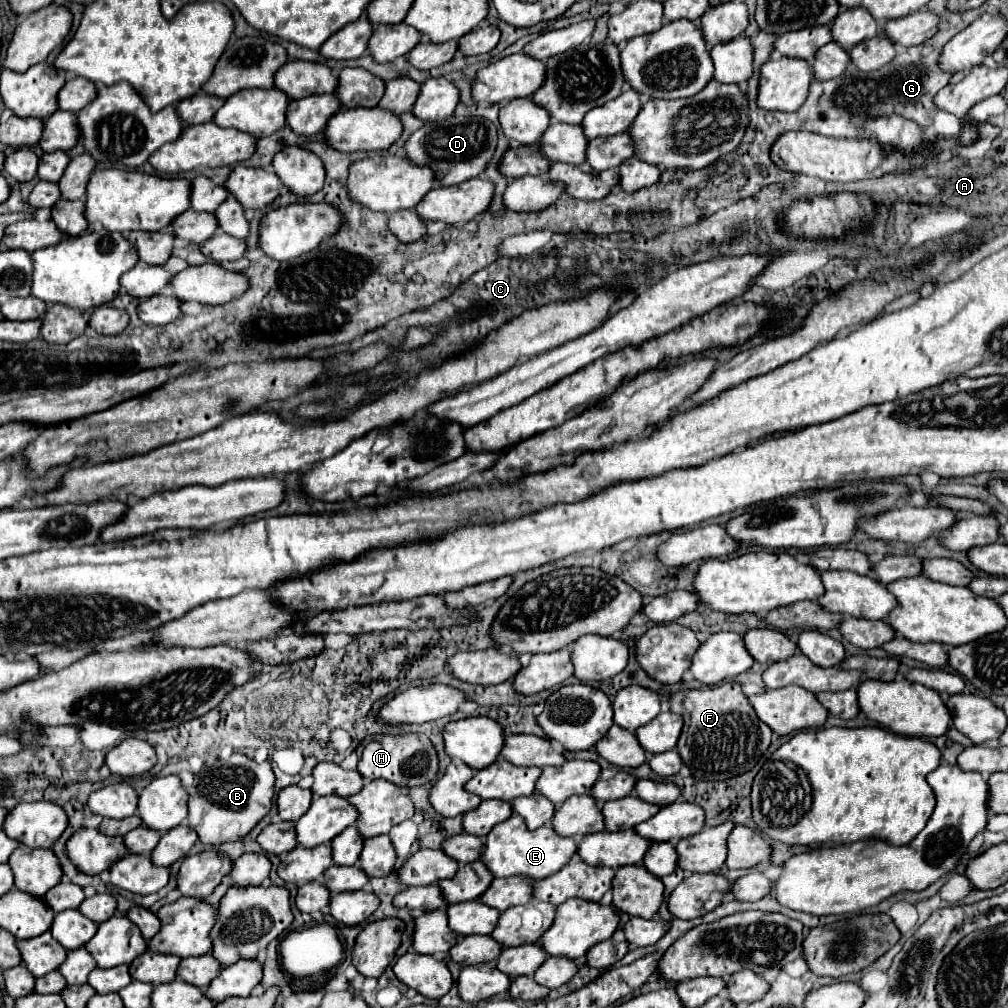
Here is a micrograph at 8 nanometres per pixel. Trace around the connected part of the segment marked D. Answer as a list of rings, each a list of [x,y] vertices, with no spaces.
[[[449,117],[443,121],[427,121],[421,129],[417,129],[405,143],[405,157],[419,165],[429,167],[435,175],[435,187],[459,185],[473,177],[479,177],[485,165],[491,161],[493,151],[497,147],[497,127],[485,117]]]

